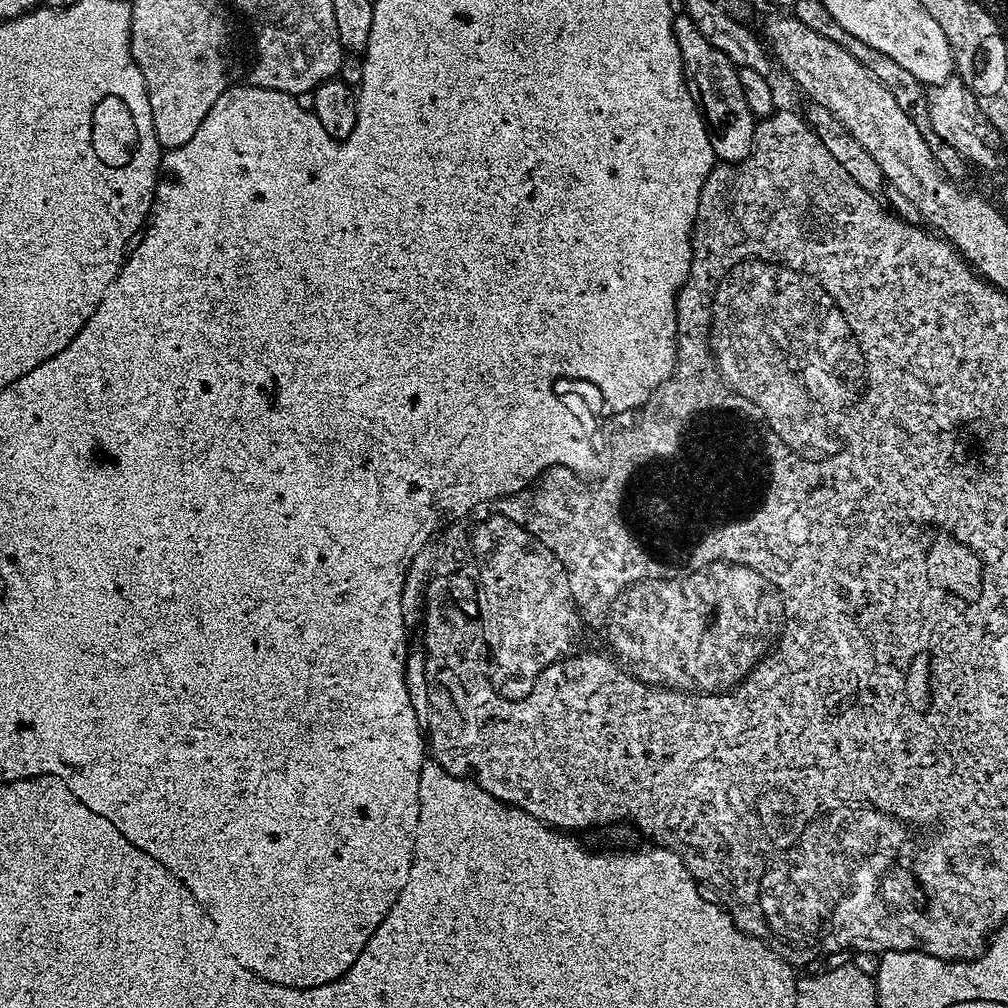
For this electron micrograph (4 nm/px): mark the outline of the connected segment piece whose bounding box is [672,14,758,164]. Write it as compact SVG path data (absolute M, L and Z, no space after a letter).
M676 14L672 18L674 38L678 42L678 50L684 67L684 79L692 89L696 103L700 105L704 122L708 126L710 146L714 150L717 161L725 164L736 164L745 160L750 154L754 142L754 130L758 117L746 106L746 97L742 94L742 82L738 82L740 69L718 46L713 46L706 39L706 34L694 26L694 22L686 14Z

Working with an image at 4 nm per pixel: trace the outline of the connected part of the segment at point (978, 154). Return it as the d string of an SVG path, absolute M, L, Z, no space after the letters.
M951 78L944 84L929 87L926 99L930 126L934 134L938 134L938 138L946 142L946 146L954 146L954 150L958 150L958 154L963 156L969 165L992 168L999 162L1000 156L996 153L998 137L988 119L980 112L980 107L976 105L976 96L963 79Z

